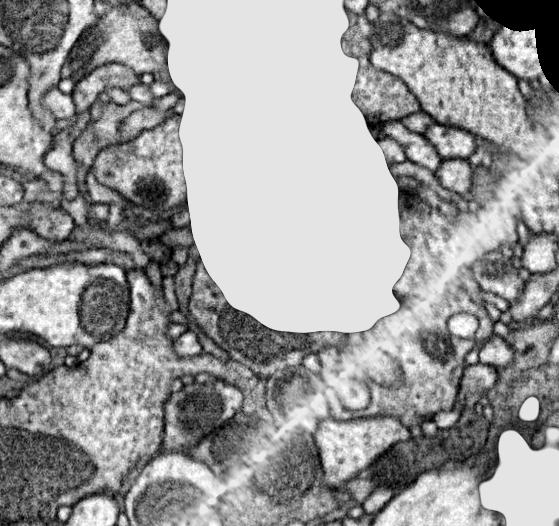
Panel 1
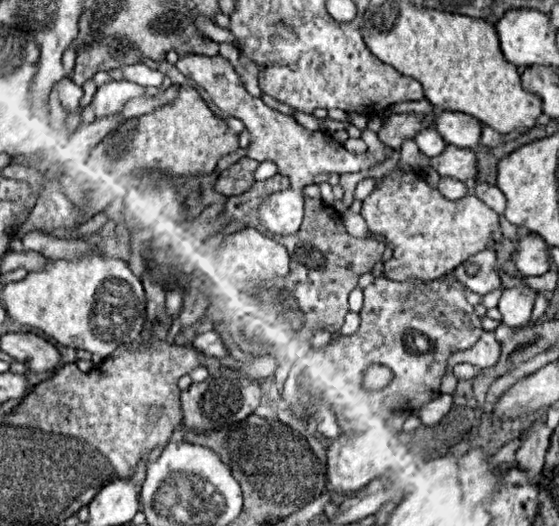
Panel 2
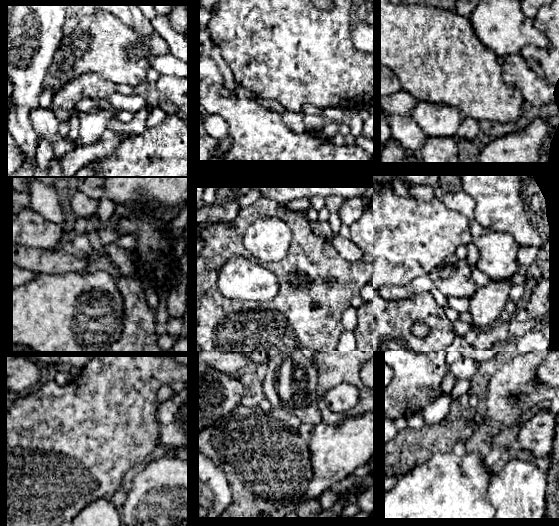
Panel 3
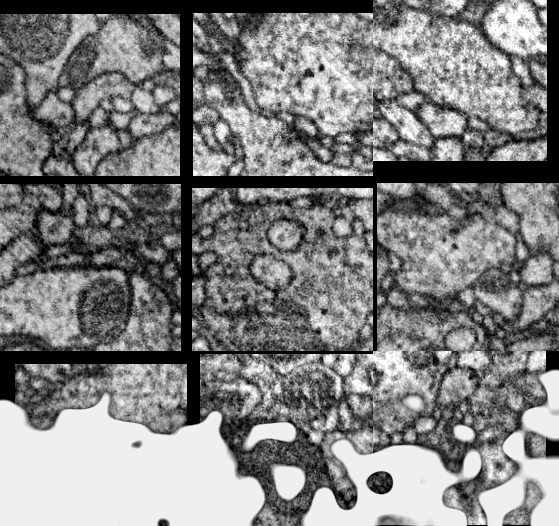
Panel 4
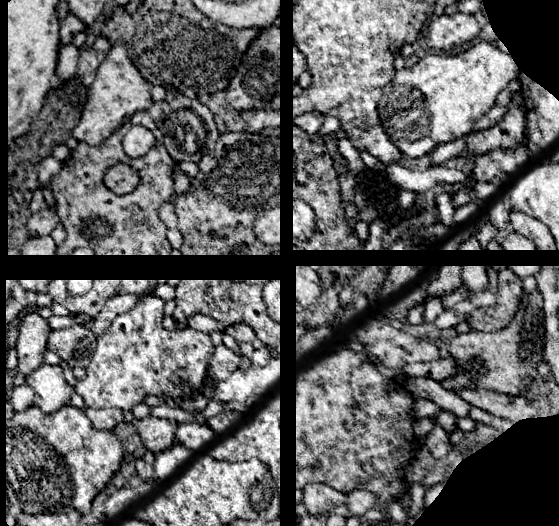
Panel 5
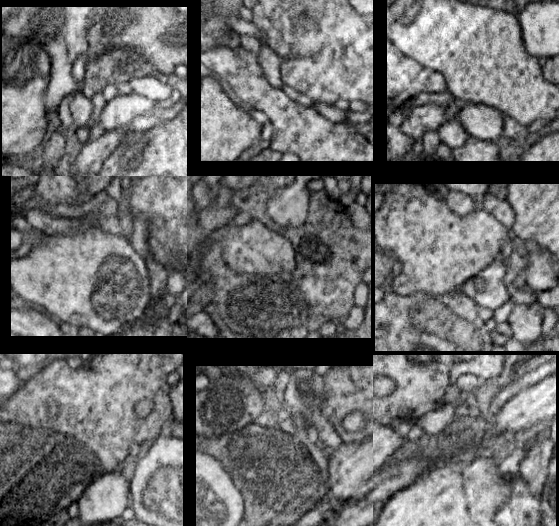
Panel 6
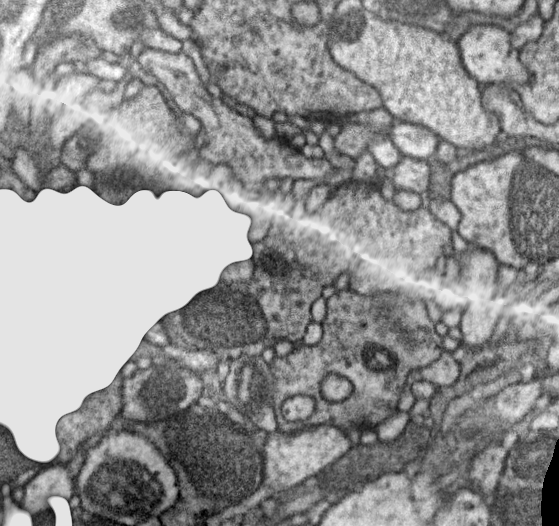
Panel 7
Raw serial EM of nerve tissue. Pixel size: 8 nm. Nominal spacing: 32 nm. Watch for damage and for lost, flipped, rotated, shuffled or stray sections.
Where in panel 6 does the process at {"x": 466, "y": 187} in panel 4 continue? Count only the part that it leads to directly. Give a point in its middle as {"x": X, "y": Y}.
{"x": 483, "y": 156}

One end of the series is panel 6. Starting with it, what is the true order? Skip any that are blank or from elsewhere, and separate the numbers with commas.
6, 2, 7, 3, 5, 1, 4

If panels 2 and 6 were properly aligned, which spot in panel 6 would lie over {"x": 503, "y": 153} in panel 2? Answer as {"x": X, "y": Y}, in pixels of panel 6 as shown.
{"x": 525, "y": 145}

